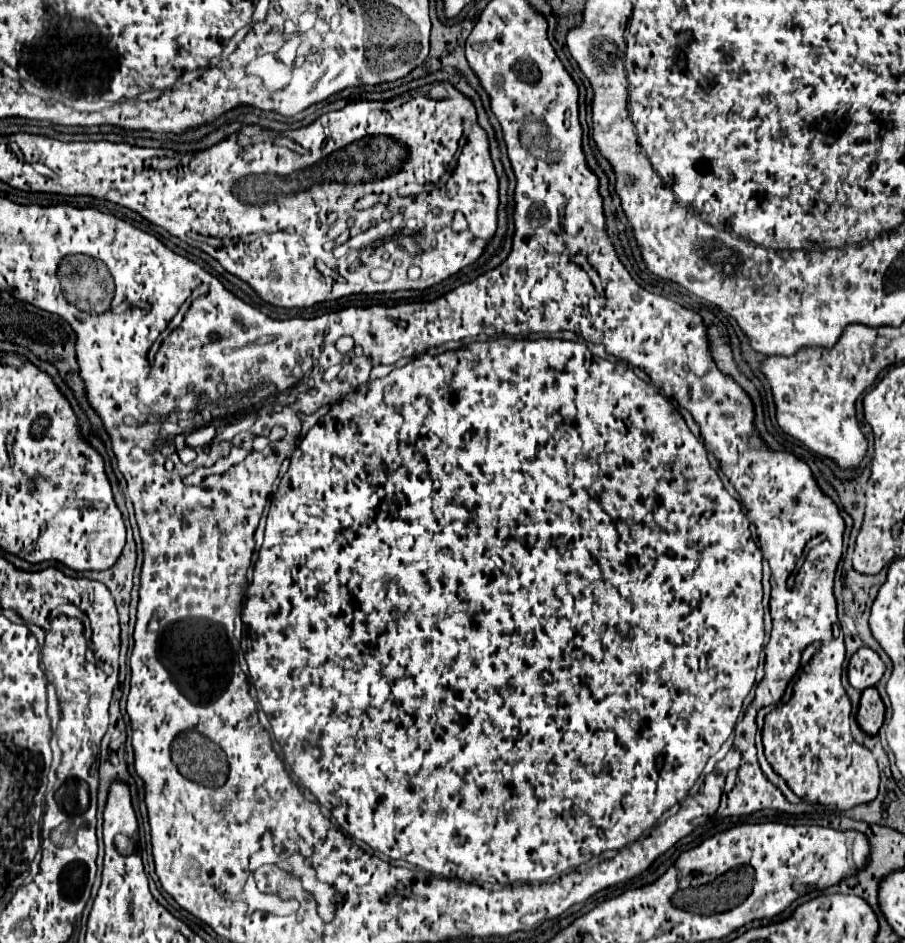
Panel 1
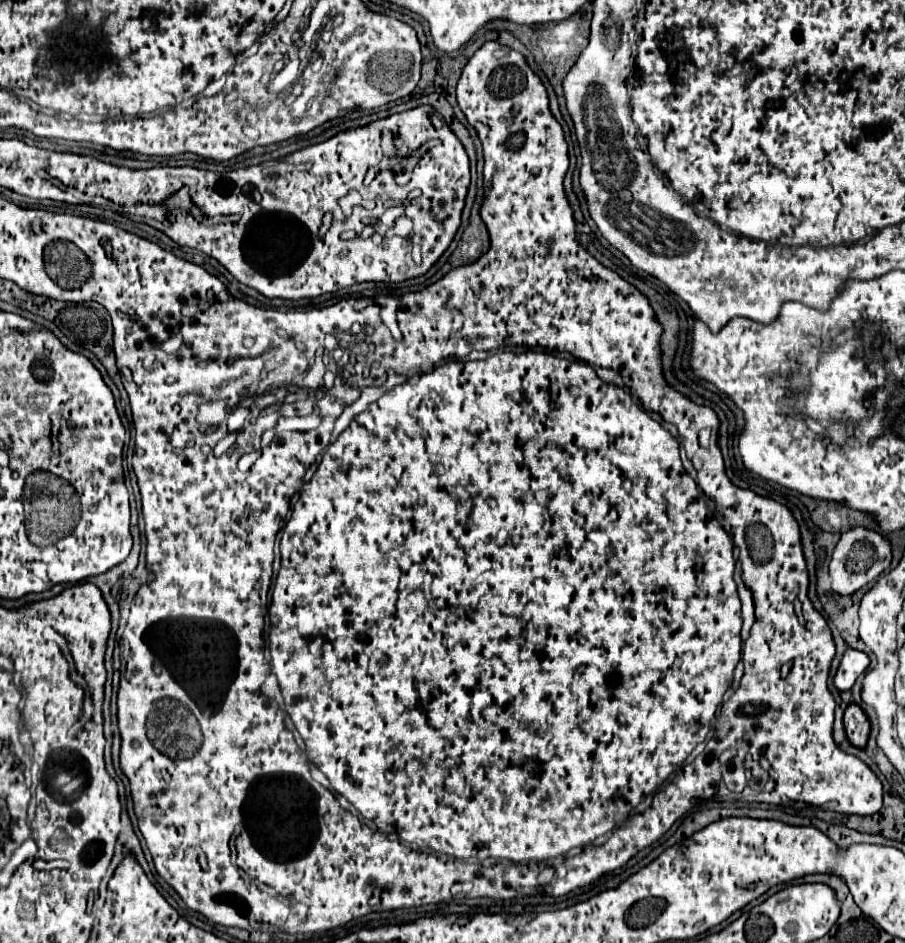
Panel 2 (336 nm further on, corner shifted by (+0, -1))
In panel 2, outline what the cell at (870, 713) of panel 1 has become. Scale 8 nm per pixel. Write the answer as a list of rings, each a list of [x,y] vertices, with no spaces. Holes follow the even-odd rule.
[[[848,705],[848,709],[844,711],[844,729],[848,735],[848,741],[854,747],[864,747],[868,741],[868,733],[870,733],[870,721],[864,715],[864,711],[860,709],[860,705]]]

